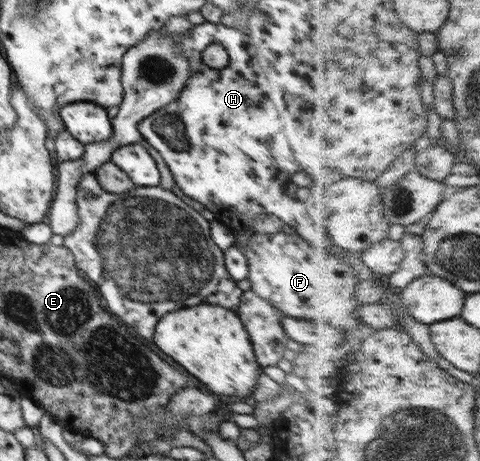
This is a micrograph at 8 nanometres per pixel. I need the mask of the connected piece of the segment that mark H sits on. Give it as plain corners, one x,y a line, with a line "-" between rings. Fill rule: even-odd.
204,22
192,25
187,33
176,33
173,38
189,60
190,76
176,100
141,120
137,128
162,154
178,188
213,212
216,220
235,233
236,244
239,242
237,246
244,250
254,235
251,222
262,214
262,206
250,202
246,186
252,186
258,178
268,178
282,188
284,178
291,178
286,176
284,168
278,168
278,158
270,152
273,136
278,134
277,122
284,124
288,120
286,124
292,131
300,130
302,126
302,139
308,139
310,120
308,116
302,116
302,122
298,122
290,116
290,112
286,112
282,88
254,88
254,84
240,74
244,62
254,62
252,52
256,50
248,34
242,30
222,23
-
214,43
225,47
229,54
228,66
217,69
202,62
202,52
-
170,144
174,144
174,148
-
186,144
190,144
190,148
186,148
-
178,148
186,148
186,152
178,152

